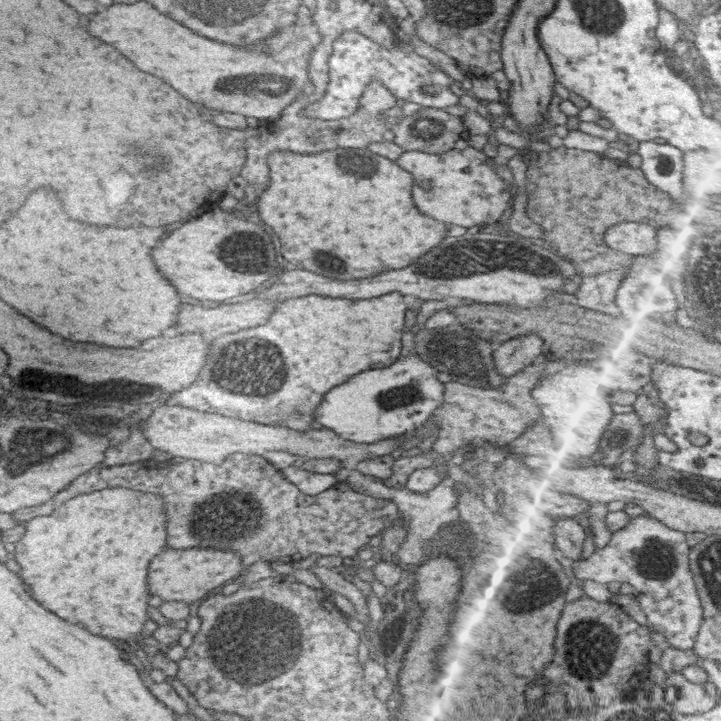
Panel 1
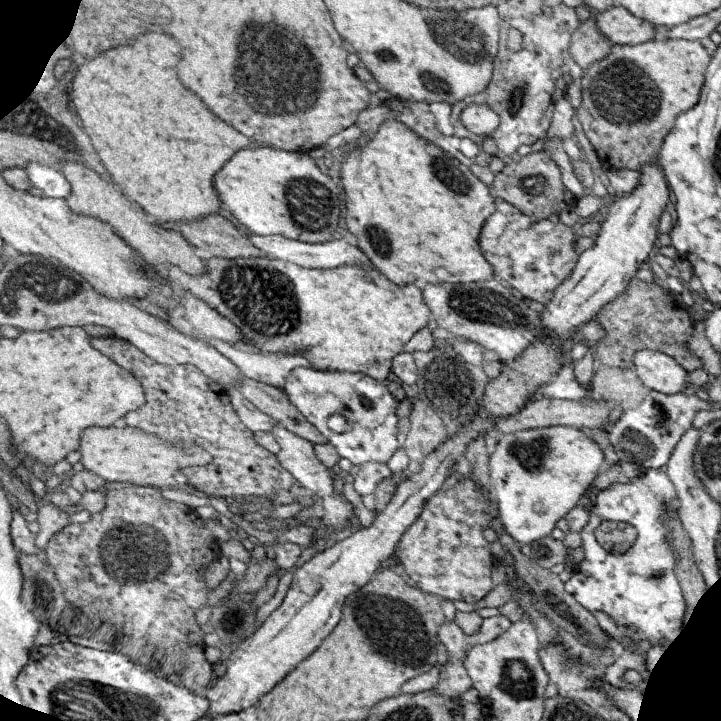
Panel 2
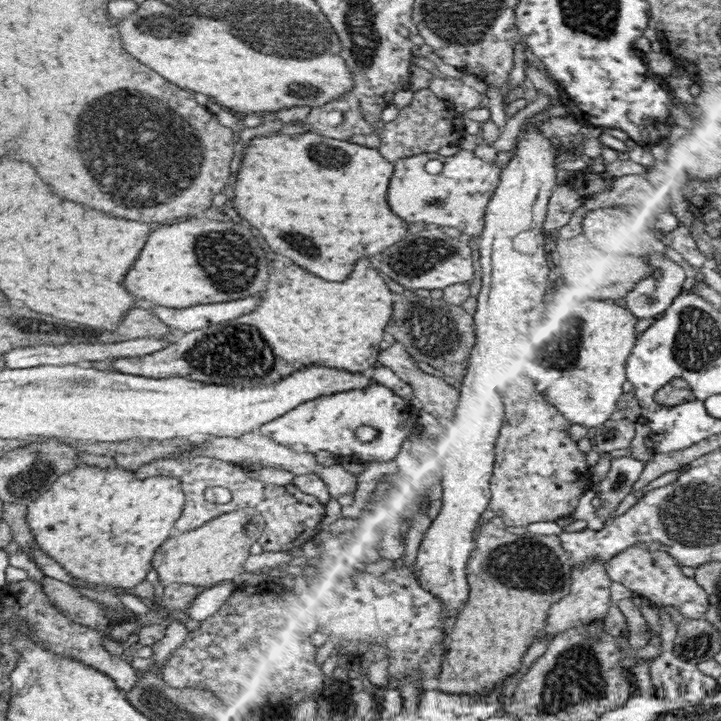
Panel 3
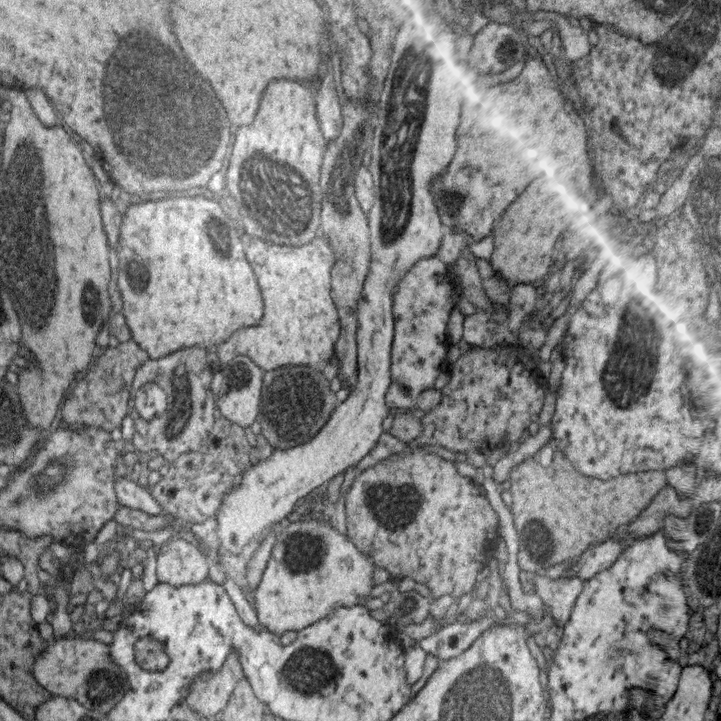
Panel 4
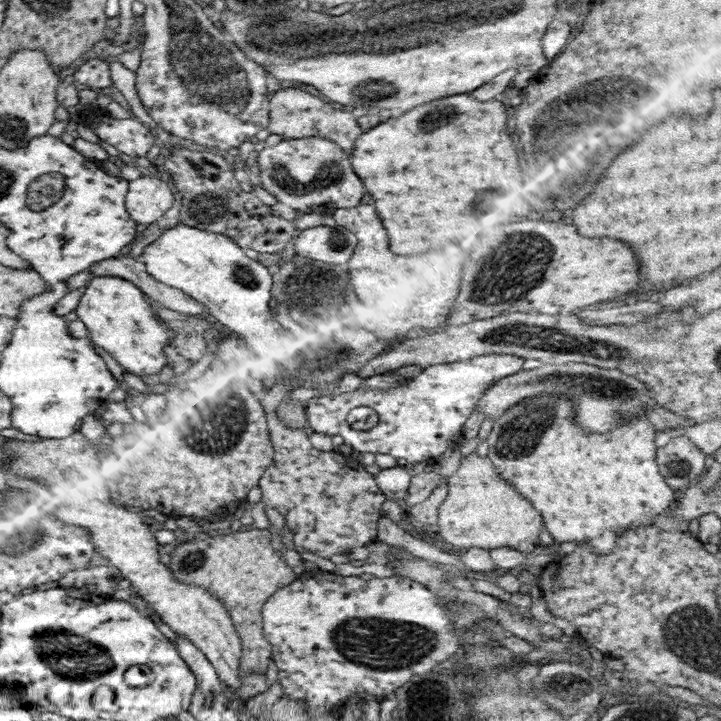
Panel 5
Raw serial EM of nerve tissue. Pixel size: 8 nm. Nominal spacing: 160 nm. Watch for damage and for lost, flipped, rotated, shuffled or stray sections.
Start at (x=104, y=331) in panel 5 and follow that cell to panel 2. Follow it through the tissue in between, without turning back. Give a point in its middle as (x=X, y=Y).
(x=539, y=477)

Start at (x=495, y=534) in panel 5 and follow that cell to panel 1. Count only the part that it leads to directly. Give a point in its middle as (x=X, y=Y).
(x=176, y=575)

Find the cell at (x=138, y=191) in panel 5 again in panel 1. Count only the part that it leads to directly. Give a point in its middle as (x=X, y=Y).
(x=636, y=238)

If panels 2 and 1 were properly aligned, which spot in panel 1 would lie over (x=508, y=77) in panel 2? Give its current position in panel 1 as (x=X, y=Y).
(x=350, y=47)

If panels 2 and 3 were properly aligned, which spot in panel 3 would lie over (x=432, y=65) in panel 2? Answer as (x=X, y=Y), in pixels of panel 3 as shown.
(x=276, y=73)

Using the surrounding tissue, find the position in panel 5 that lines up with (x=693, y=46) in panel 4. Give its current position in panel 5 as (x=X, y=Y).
(x=707, y=658)

